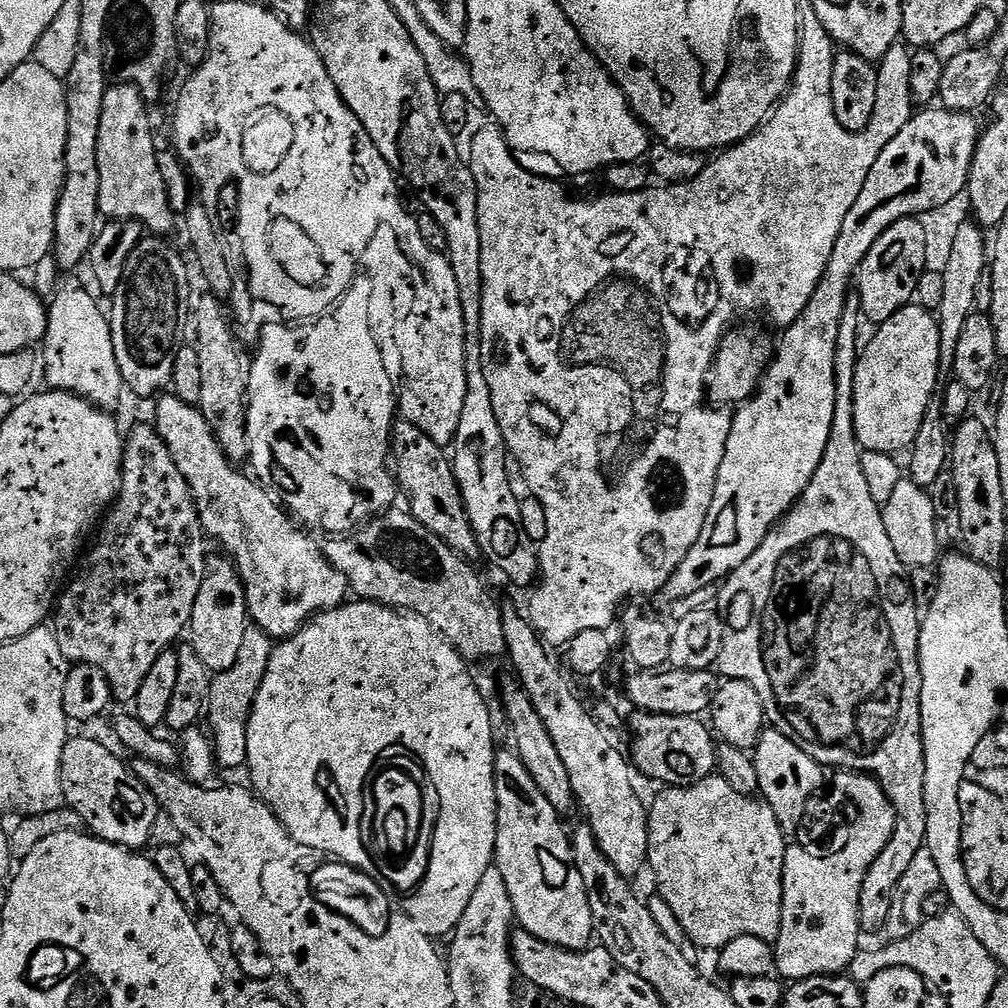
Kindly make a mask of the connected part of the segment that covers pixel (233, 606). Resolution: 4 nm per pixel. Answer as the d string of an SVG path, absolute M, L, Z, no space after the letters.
M220 556L207 561L204 581L200 584L198 598L194 598L190 625L191 648L212 674L230 670L241 647L243 632L250 623L244 581L231 559Z

